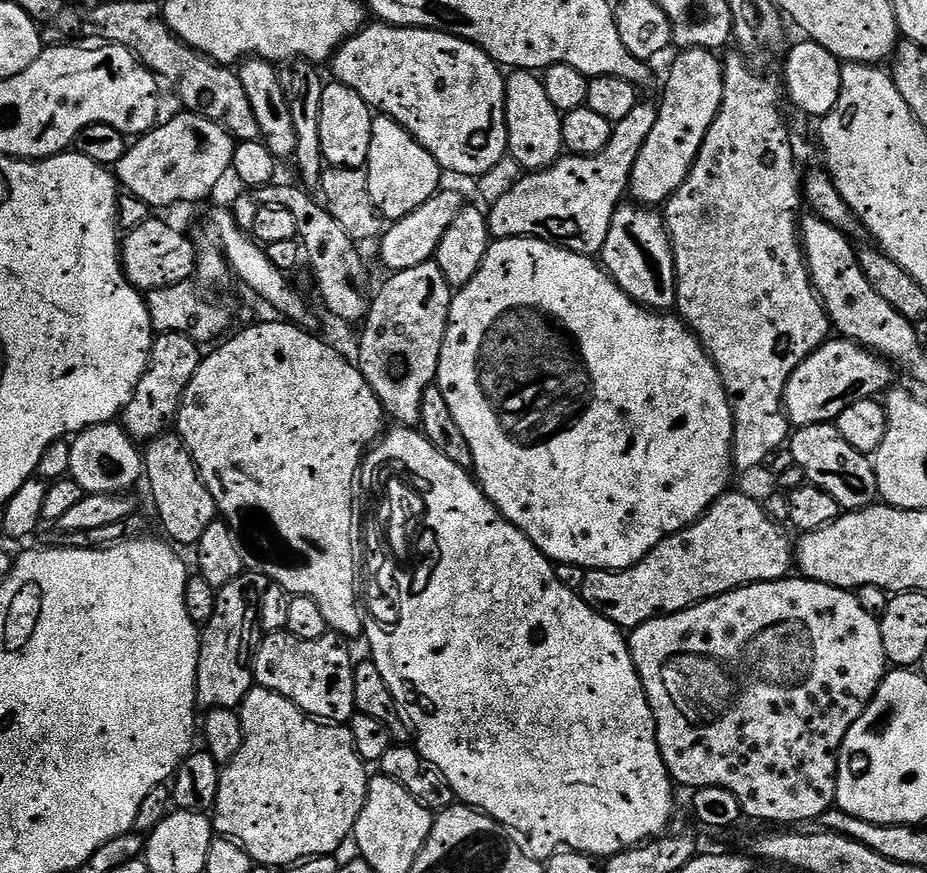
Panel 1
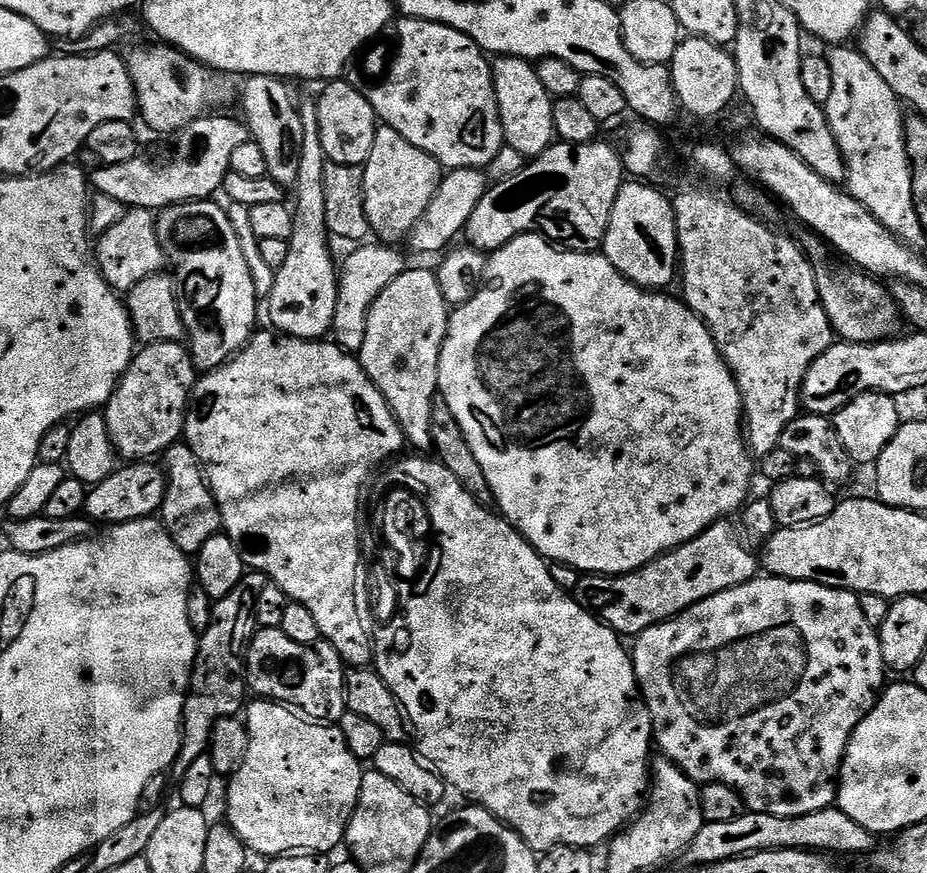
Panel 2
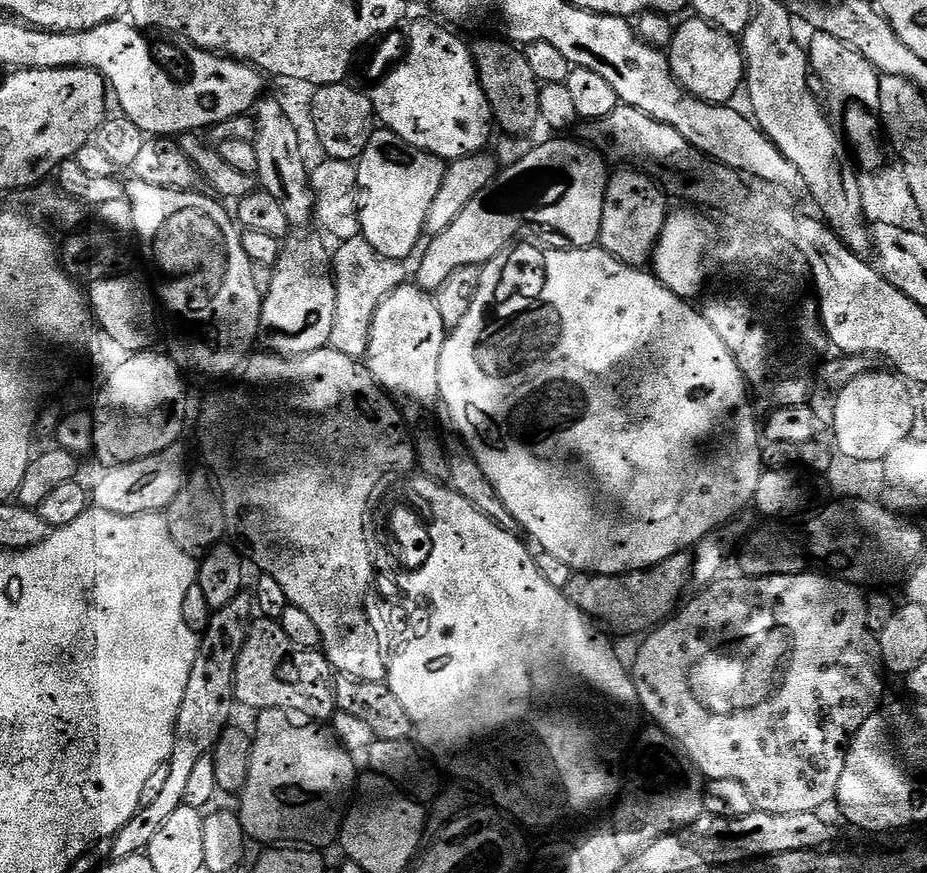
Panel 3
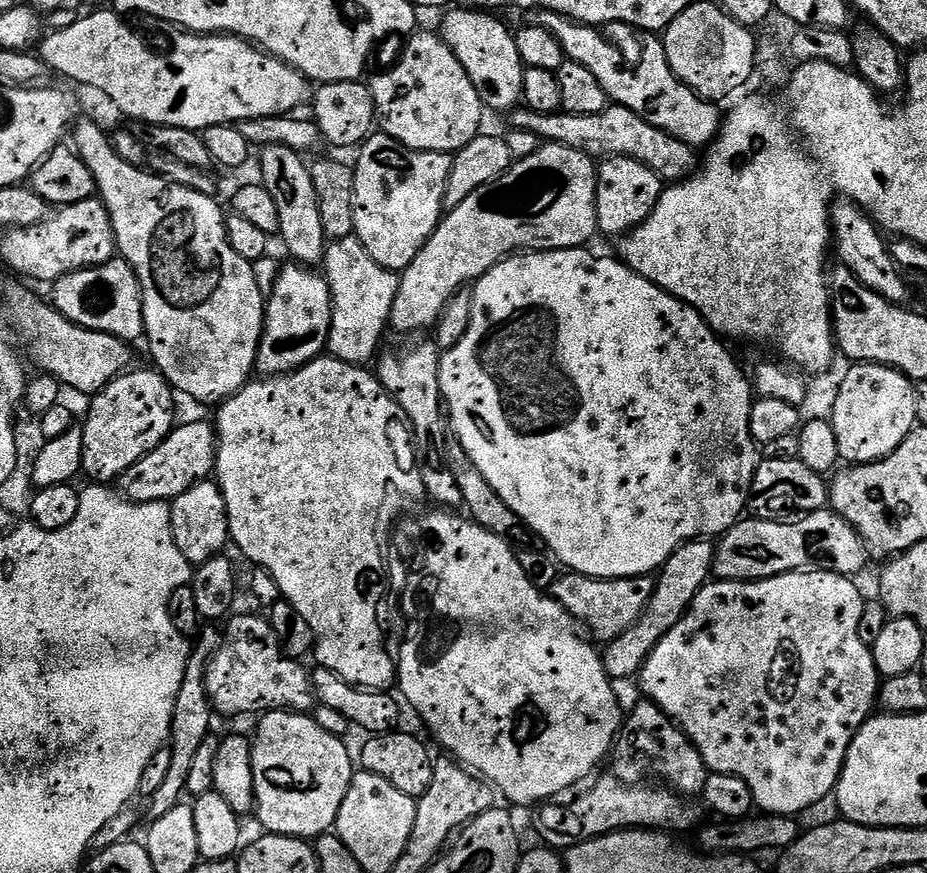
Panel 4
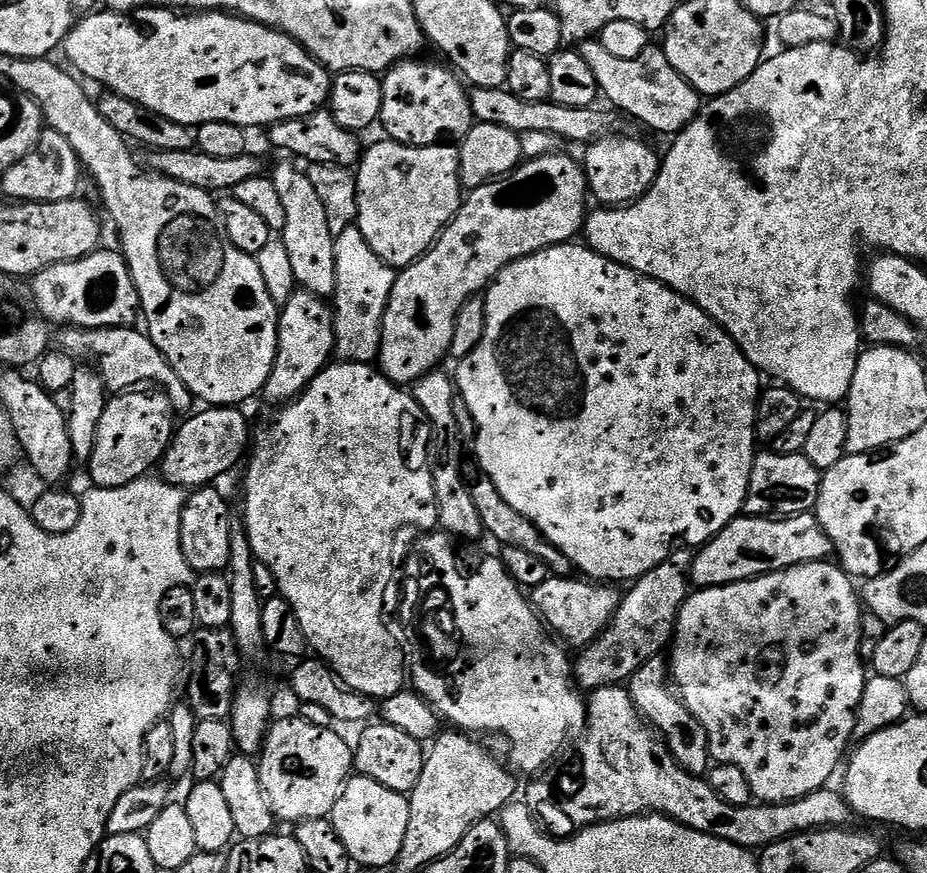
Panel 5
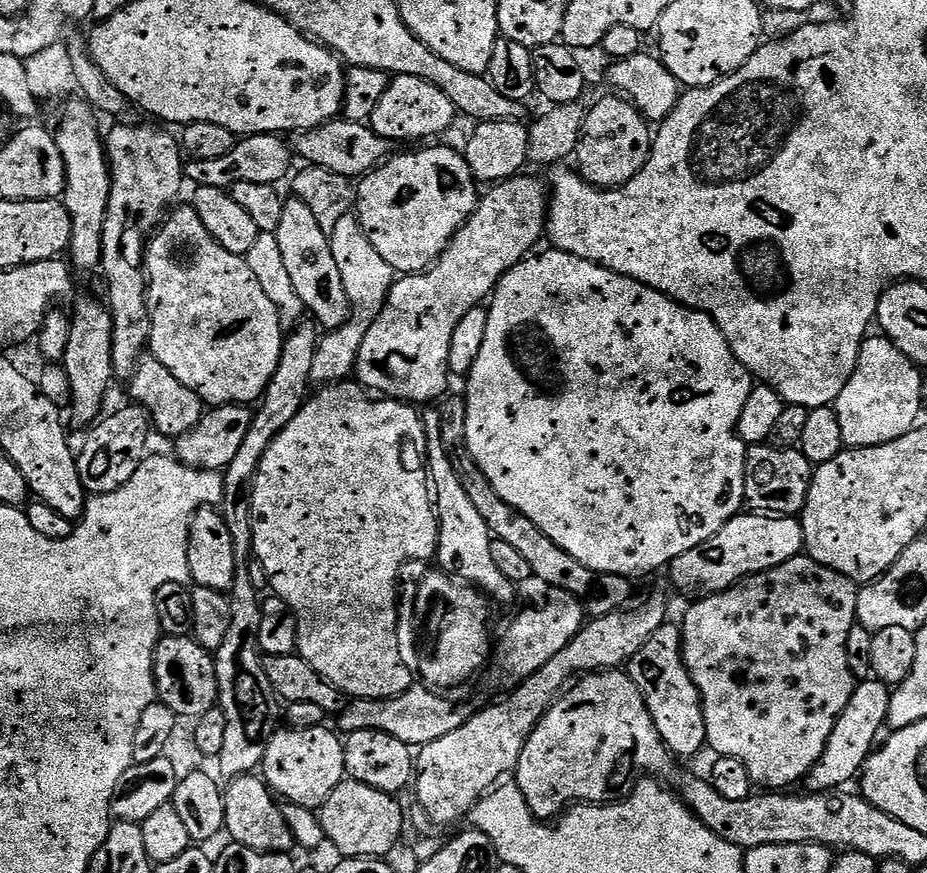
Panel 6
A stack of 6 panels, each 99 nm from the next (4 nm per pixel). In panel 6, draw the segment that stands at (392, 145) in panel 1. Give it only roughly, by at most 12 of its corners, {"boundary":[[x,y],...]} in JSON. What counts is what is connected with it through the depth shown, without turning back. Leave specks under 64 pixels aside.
{"boundary":[[457,149],[393,155],[355,215],[396,274],[431,268],[474,214]]}

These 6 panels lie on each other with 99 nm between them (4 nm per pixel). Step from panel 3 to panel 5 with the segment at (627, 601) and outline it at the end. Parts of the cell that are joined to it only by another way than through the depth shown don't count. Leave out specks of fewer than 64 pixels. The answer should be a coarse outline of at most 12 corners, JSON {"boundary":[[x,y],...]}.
{"boundary":[[549,575],[533,608],[581,650],[608,628],[622,596],[607,583]]}

